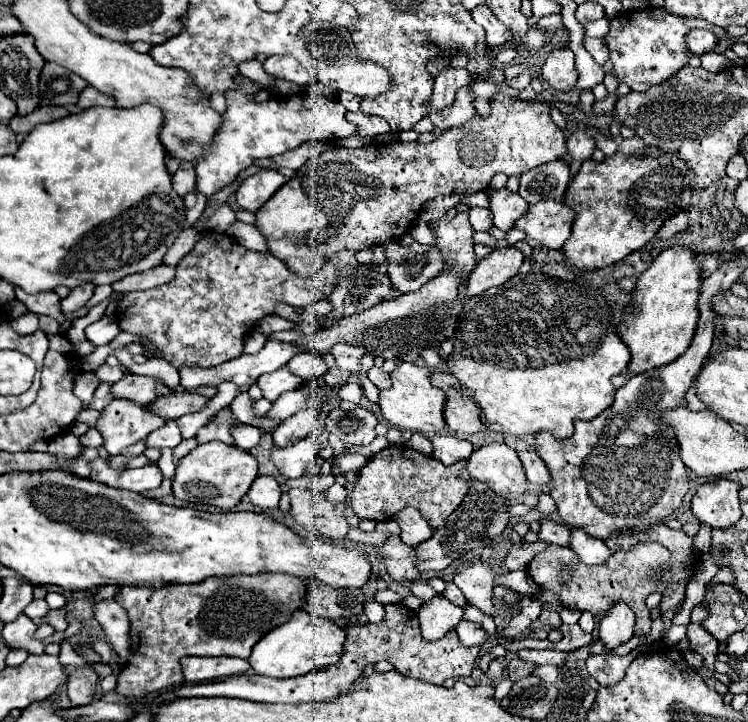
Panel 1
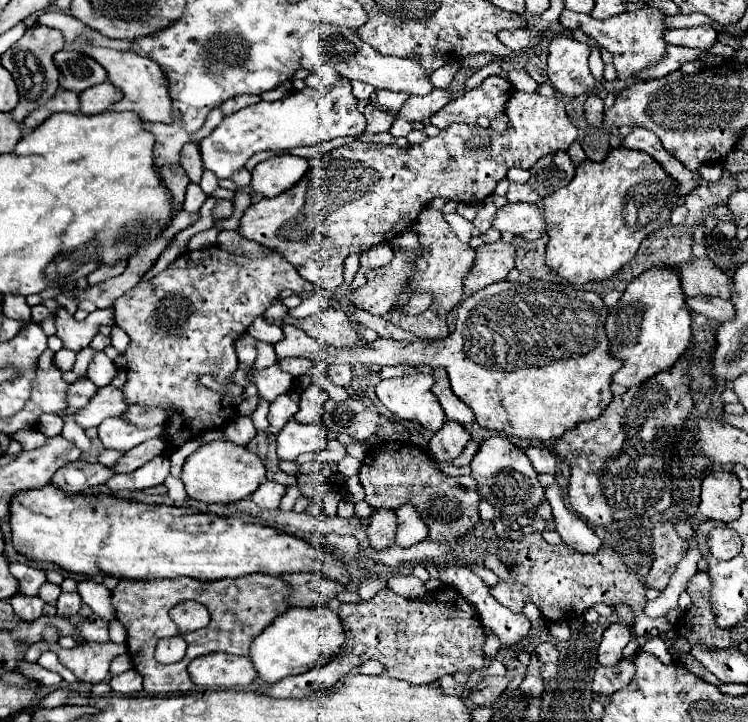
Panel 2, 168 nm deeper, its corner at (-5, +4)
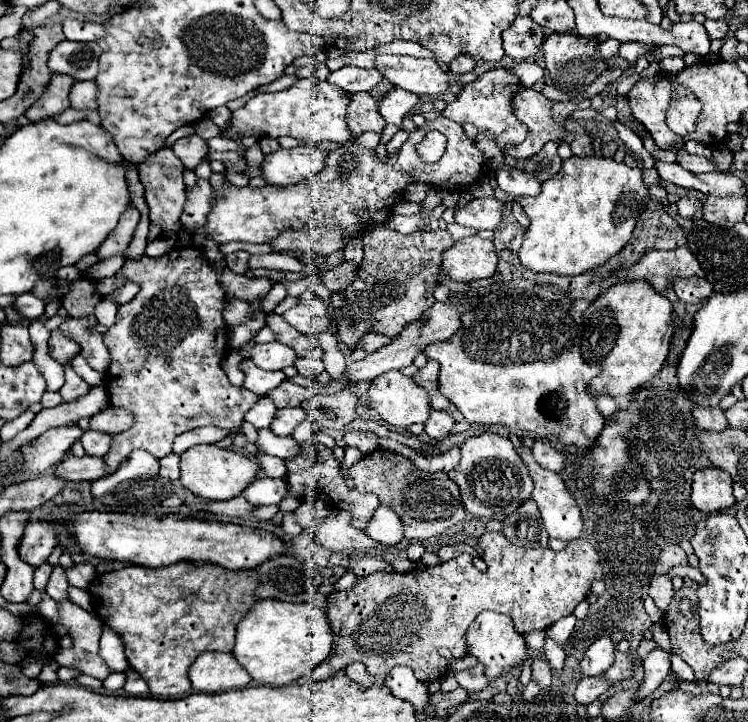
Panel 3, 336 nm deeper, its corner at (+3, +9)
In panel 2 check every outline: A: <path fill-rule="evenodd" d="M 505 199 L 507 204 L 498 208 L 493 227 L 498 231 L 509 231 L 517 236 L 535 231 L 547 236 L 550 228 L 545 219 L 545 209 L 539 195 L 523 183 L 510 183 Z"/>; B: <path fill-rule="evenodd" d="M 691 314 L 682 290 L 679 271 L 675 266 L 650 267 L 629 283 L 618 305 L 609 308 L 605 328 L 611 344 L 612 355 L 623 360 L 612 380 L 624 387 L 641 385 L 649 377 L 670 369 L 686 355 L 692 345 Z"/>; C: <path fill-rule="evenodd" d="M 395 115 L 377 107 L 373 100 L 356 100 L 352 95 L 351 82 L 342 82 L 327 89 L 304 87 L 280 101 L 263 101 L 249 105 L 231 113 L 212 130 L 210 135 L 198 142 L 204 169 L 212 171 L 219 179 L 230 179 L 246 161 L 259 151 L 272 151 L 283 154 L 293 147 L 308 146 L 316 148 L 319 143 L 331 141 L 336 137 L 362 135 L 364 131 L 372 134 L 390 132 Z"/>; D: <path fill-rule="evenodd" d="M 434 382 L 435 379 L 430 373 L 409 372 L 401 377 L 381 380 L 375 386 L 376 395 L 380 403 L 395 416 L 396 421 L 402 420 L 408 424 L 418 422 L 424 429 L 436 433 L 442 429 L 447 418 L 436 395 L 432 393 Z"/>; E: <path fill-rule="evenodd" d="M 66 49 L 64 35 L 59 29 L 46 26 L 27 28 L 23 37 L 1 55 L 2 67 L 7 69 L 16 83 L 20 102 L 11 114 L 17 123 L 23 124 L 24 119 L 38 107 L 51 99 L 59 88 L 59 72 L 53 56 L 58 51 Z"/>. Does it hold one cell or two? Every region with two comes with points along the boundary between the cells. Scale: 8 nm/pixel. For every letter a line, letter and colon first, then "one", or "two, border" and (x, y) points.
A: two, border (539, 202), (520, 201), (507, 204)
B: one
C: two, border (357, 100), (356, 108), (366, 121), (365, 130)
D: one
E: one

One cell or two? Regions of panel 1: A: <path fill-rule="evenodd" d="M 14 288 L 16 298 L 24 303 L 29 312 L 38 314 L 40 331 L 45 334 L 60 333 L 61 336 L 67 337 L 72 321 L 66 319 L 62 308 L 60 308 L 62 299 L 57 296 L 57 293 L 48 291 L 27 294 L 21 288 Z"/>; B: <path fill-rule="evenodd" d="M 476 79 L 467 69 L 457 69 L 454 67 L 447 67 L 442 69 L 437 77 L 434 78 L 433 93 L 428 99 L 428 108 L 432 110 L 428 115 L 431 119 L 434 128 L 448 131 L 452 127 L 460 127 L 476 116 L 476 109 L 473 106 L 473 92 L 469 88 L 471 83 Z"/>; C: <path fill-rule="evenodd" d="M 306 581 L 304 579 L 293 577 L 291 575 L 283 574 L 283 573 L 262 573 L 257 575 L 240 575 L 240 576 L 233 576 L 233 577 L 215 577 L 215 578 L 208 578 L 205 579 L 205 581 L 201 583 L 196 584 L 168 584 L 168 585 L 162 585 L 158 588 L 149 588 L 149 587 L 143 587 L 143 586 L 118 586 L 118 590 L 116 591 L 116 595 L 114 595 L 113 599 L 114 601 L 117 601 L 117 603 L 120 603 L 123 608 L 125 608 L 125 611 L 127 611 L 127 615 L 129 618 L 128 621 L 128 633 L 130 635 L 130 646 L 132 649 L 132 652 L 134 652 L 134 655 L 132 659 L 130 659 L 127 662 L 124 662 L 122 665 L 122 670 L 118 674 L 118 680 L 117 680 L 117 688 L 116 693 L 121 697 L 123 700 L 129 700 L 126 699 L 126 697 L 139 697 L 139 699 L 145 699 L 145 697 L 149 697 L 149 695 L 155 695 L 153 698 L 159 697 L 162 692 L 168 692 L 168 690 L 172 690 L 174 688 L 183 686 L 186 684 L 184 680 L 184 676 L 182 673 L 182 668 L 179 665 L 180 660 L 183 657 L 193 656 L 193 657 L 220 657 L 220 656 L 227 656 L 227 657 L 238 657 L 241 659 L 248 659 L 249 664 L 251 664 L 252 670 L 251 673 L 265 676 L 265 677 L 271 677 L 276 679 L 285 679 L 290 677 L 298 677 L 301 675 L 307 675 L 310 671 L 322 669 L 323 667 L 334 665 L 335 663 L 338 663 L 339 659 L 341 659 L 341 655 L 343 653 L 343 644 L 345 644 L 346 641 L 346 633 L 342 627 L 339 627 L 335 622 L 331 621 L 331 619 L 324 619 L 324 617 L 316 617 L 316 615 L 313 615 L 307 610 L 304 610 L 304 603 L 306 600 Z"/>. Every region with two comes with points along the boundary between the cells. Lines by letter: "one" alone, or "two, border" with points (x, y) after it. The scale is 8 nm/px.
A: two, border (38, 314), (46, 314), (54, 318), (59, 325), (60, 332)
B: two, border (468, 86), (462, 86), (455, 93), (451, 104), (442, 109), (432, 111)
C: two, border (303, 608), (299, 608), (286, 621), (269, 630), (252, 647), (248, 658)

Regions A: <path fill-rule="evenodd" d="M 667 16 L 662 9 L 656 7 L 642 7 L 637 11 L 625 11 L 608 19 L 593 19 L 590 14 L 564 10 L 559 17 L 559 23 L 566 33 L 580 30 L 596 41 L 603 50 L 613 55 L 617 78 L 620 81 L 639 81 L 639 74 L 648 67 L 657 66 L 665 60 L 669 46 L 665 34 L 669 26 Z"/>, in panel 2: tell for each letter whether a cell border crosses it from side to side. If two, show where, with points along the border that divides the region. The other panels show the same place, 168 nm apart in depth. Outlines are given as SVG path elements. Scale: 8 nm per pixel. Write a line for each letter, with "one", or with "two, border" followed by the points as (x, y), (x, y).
A: one

